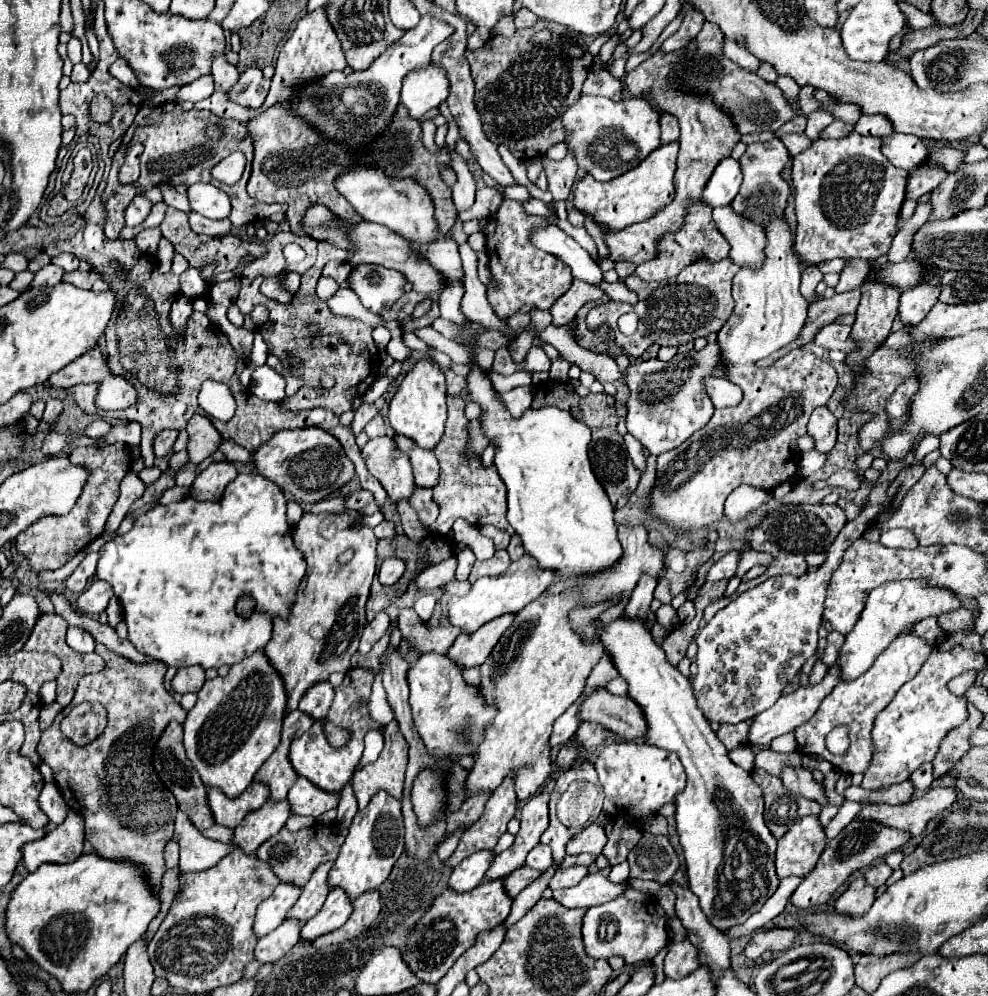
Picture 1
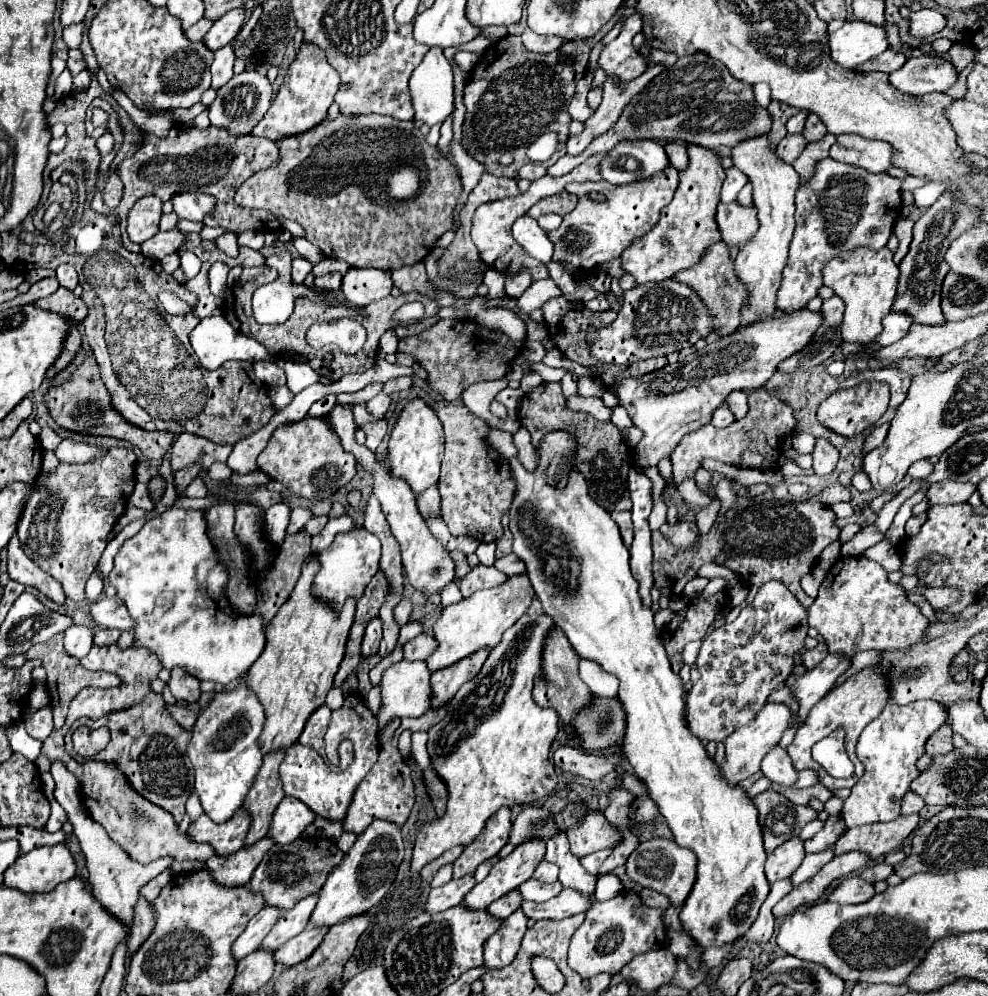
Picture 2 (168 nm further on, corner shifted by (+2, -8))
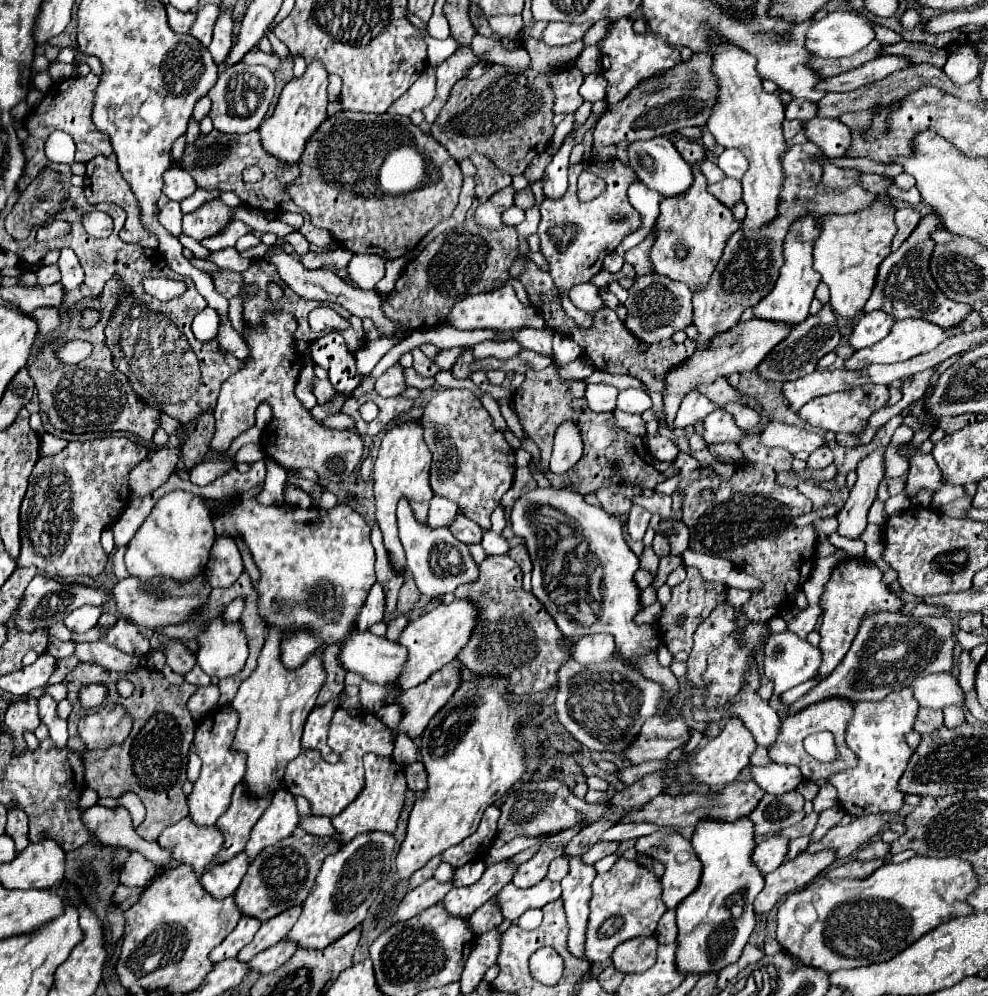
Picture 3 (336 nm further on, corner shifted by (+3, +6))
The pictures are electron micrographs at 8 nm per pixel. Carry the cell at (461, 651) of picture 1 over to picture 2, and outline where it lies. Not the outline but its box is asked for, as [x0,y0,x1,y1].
[430,649,490,709]

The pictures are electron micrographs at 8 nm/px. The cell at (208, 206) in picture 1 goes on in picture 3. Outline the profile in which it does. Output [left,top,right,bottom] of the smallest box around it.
[163,167,197,201]

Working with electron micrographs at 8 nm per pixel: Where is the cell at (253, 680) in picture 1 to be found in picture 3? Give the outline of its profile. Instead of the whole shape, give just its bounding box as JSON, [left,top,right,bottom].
[187,705,247,825]

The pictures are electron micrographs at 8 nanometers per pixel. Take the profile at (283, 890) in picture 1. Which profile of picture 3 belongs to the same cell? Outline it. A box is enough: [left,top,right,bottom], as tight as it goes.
[211,915,261,963]

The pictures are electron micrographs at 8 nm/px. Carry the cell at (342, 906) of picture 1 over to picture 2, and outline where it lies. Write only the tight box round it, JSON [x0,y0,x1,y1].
[274,927,328,967]

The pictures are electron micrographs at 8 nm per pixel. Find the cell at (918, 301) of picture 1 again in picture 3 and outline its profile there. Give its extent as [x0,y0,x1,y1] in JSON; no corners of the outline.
[849,309,895,349]

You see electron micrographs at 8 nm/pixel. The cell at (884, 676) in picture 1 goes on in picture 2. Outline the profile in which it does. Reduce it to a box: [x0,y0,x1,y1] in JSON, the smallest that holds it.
[788,667,890,789]

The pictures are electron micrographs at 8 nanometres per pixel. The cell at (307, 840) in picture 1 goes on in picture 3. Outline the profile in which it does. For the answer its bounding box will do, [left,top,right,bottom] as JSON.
[235,827,339,921]

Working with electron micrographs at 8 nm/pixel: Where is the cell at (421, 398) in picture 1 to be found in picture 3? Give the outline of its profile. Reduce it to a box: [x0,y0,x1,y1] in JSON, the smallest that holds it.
[373,421,433,569]

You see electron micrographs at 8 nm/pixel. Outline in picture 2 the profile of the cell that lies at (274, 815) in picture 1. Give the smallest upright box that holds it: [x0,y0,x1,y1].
[206,837,274,887]

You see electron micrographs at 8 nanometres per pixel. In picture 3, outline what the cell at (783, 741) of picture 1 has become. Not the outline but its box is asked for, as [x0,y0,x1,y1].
[763,631,821,718]

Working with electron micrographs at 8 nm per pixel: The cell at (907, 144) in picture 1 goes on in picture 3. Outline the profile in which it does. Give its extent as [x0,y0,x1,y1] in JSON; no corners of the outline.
[805,119,853,159]

